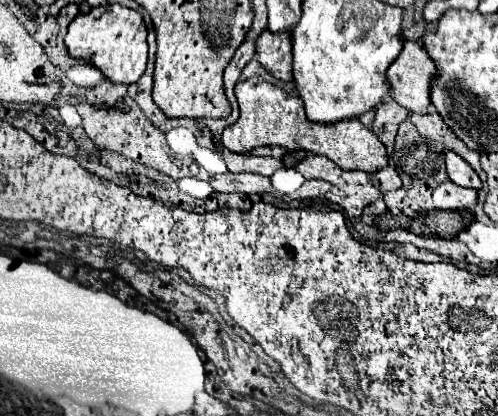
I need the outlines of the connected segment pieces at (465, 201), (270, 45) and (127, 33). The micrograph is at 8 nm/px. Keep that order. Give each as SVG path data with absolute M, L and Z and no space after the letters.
M446 180L434 190L432 198L434 198L434 208L438 210L460 210L460 208L474 208L478 192L472 188L456 186L454 182Z
M264 30L256 42L256 60L278 80L282 82L292 82L292 42L288 32L278 32L272 34L270 30Z
M104 4L92 8L88 14L78 14L76 20L68 26L66 48L72 58L84 60L110 80L118 84L134 84L146 70L146 24L142 14L120 4Z

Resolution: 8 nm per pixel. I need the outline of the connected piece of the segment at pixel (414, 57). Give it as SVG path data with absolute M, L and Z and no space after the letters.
M404 40L400 56L388 68L388 80L392 84L392 98L410 112L428 114L432 108L430 88L436 78L434 62L424 54L424 48L416 42Z

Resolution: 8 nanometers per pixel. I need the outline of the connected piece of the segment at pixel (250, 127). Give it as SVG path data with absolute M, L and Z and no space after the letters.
M262 78L242 80L234 88L240 118L236 124L228 126L222 134L222 144L232 152L250 152L258 146L282 146L288 150L308 150L330 158L342 170L364 170L376 174L388 164L384 146L372 130L368 130L360 120L344 120L334 124L310 122L304 114L304 102L300 96L292 96Z

